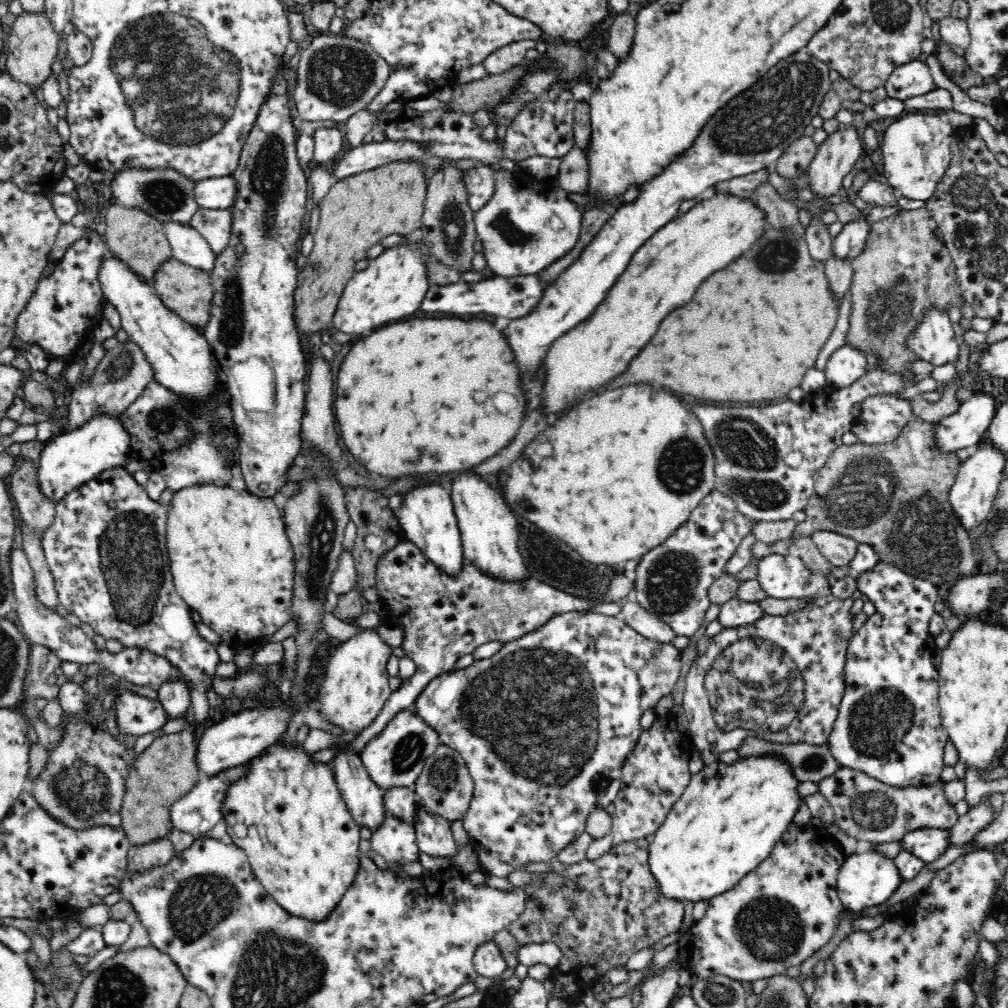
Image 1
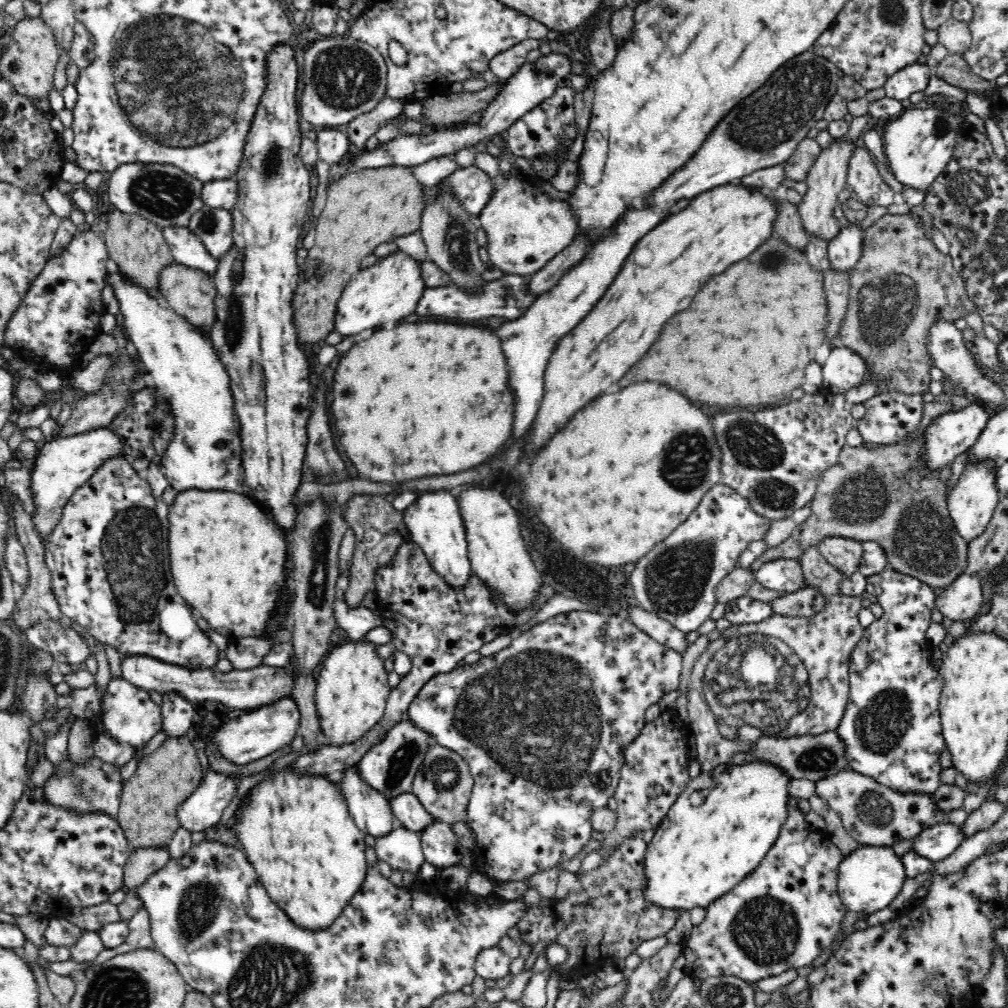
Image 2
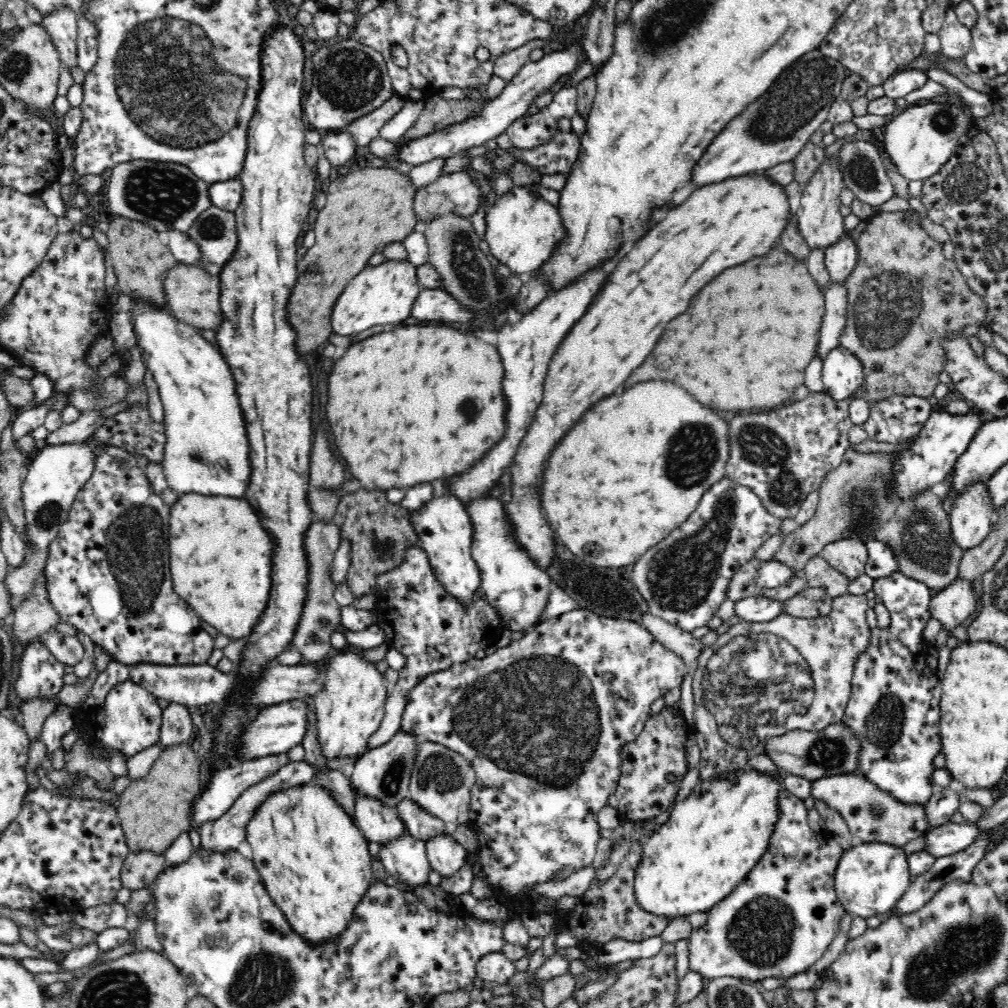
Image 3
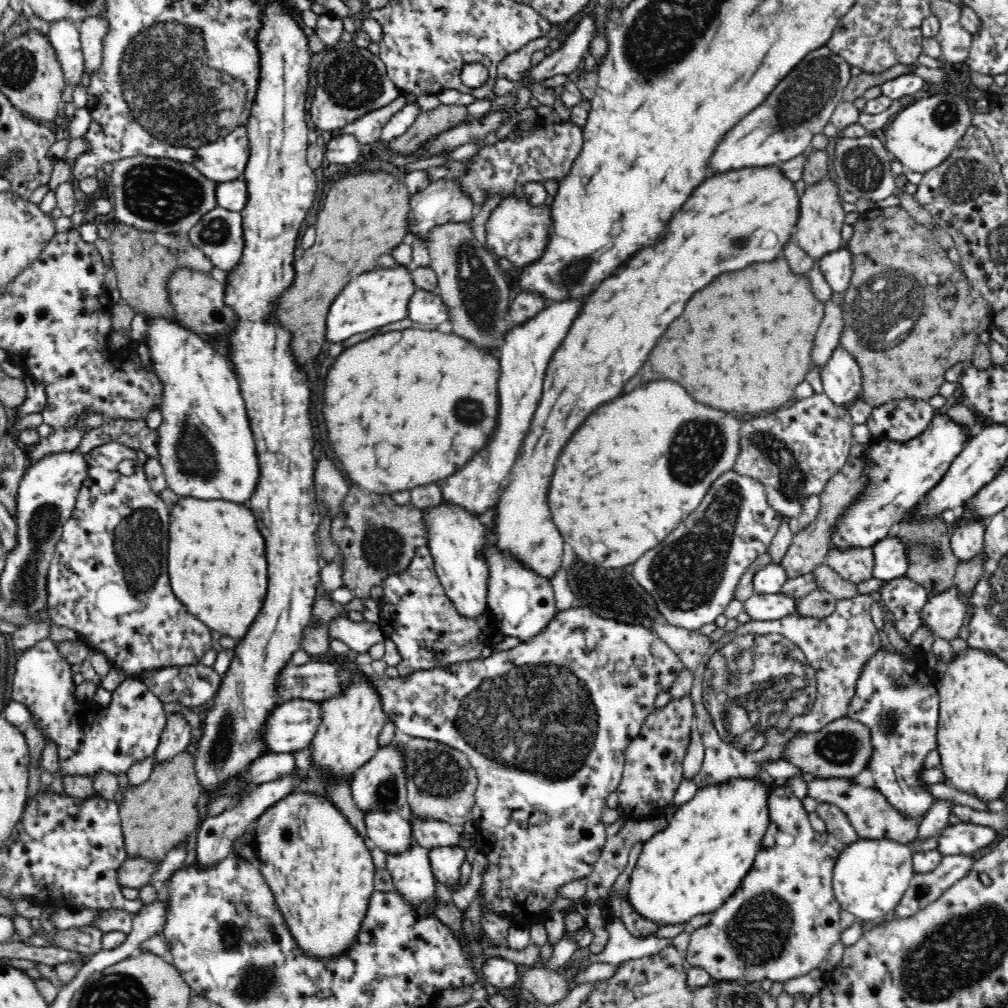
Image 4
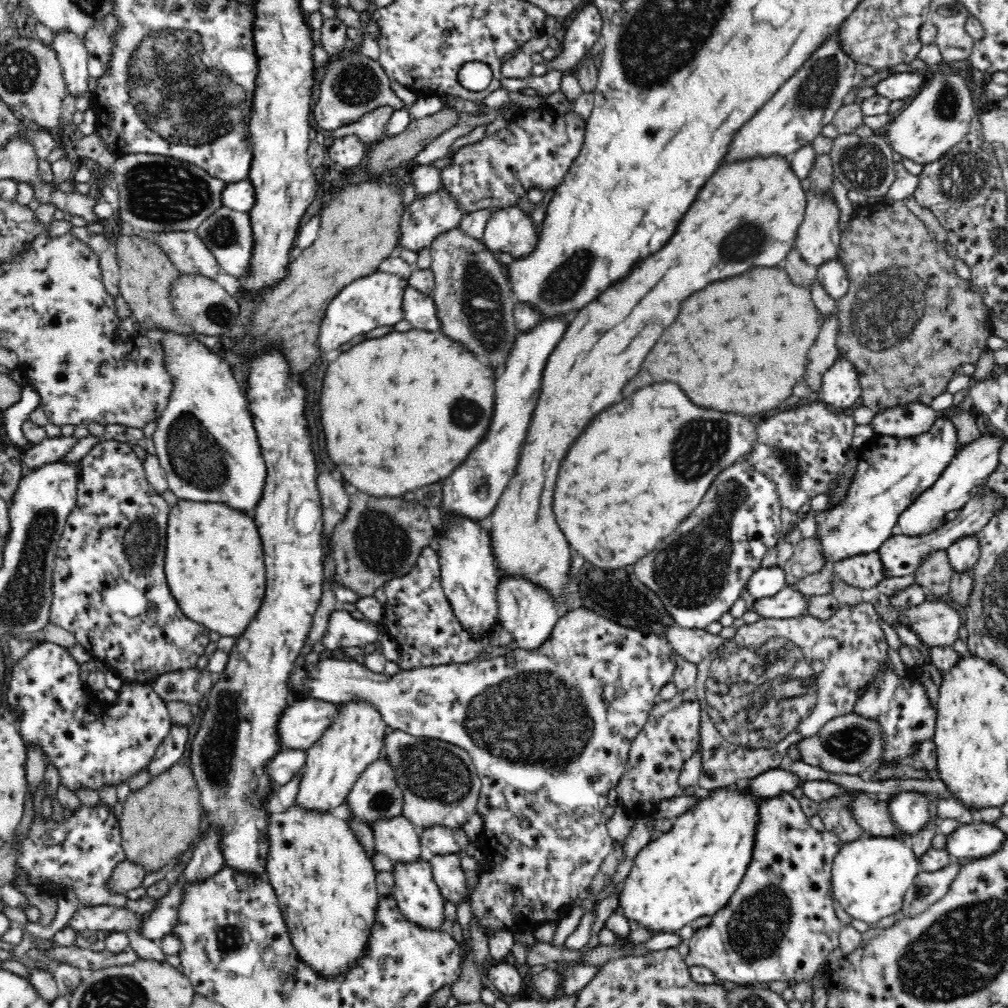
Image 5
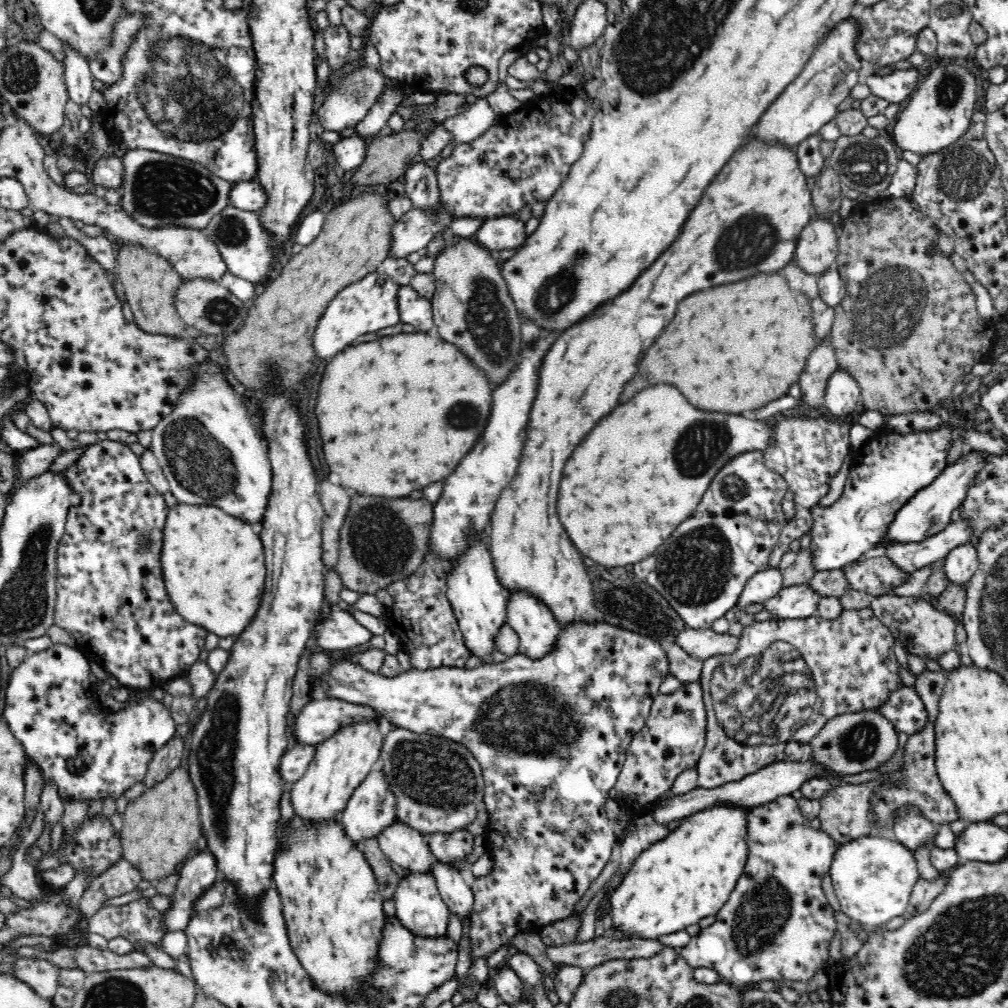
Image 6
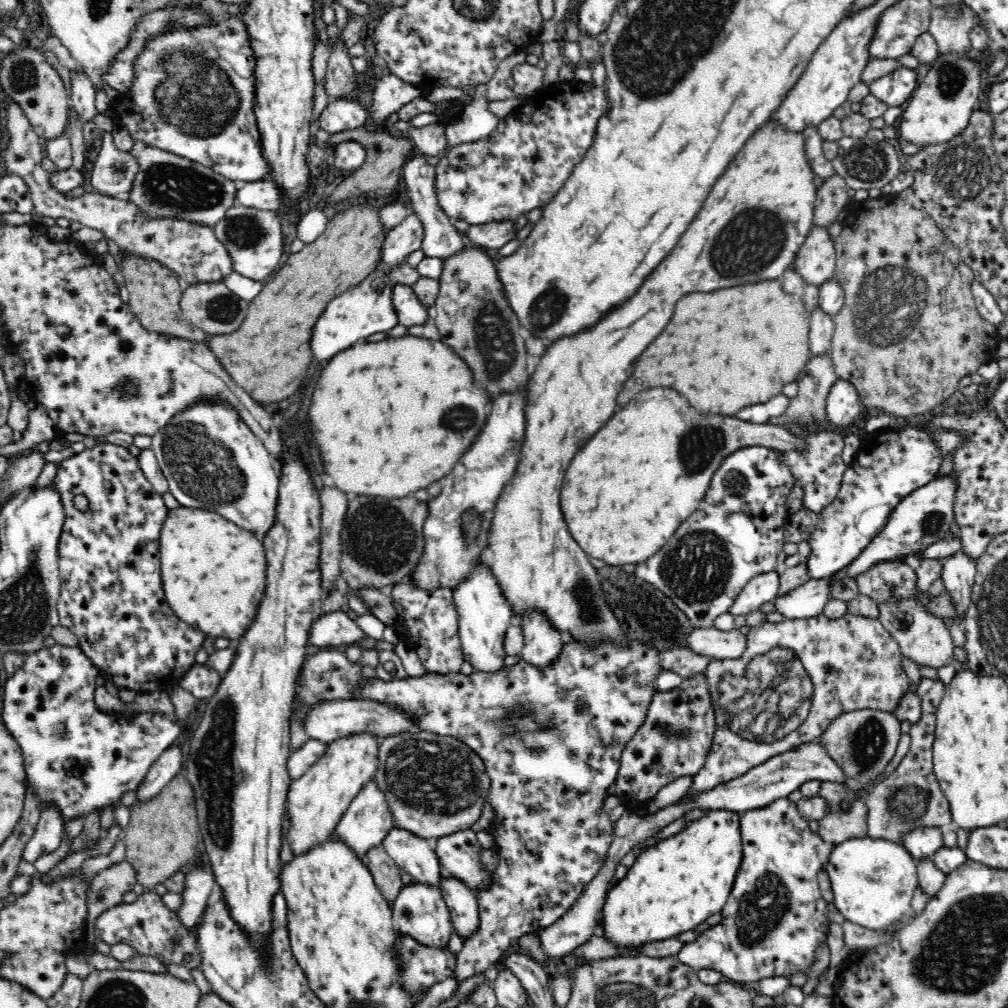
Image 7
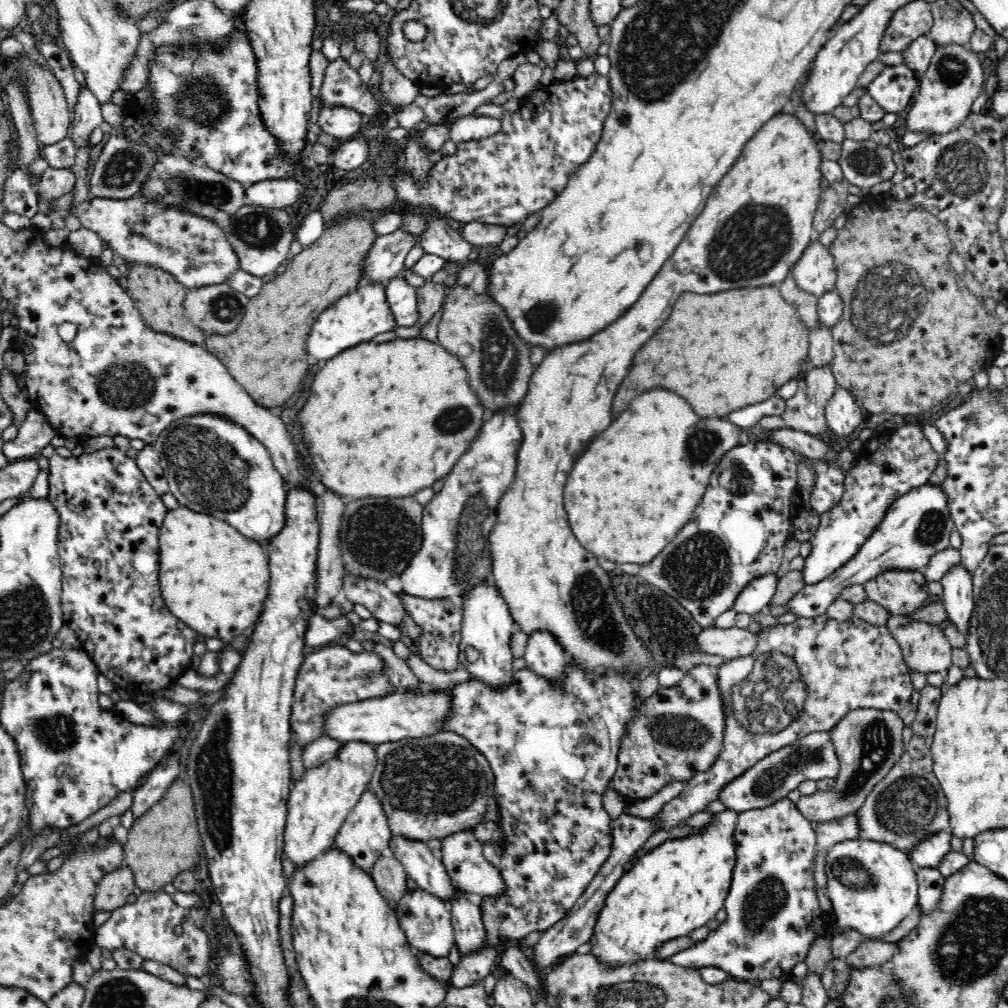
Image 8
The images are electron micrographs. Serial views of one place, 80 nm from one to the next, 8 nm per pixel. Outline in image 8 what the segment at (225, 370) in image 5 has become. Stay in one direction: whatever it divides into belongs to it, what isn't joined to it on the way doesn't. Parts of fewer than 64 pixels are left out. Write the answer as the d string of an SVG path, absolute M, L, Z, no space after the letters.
M211 412L184 416L172 421L160 432L154 442L150 442L159 457L164 476L169 484L169 491L175 496L180 506L196 512L206 512L220 520L226 520L244 536L260 542L264 547L270 536L276 536L284 526L284 500L286 500L286 482L274 466L267 448L244 427L232 422L225 416Z

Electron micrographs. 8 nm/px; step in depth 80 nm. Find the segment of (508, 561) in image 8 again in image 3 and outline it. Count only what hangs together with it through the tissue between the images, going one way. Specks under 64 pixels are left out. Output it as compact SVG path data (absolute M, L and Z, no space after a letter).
M746 175L738 178L724 180L720 184L710 184L706 188L694 190L692 195L682 206L670 210L666 218L634 244L634 248L623 254L604 284L602 292L594 298L594 304L586 310L582 320L572 328L572 332L562 340L558 352L550 362L550 370L546 375L543 386L543 399L538 412L532 419L532 426L524 436L522 444L518 446L513 465L512 474L512 501L505 506L509 516L515 540L527 551L530 558L542 569L550 566L554 558L554 532L550 530L548 522L542 516L542 506L538 500L538 484L544 466L548 464L548 456L558 440L580 420L584 410L588 410L598 400L606 398L604 394L612 394L618 386L624 384L634 368L638 368L646 356L654 350L658 338L662 336L666 324L686 312L690 300L718 274L726 268L744 264L752 256L762 256L770 248L774 248L774 240L779 240L780 232L786 226L790 215L790 204L785 188L769 182L764 176Z

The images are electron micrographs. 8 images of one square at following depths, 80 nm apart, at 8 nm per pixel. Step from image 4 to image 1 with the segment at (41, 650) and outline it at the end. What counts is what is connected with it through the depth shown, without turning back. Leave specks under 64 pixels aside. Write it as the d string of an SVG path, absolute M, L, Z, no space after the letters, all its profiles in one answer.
M120 690L116 700L118 727L122 732L142 736L162 729L167 722L167 712L159 700Z

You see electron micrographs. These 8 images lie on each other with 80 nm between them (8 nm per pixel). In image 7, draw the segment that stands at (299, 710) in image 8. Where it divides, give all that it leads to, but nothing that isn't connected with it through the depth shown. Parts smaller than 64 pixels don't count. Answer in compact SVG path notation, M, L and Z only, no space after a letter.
M324 648L313 656L308 655L301 669L302 686L297 686L295 693L304 701L300 712L300 719L306 719L306 712L321 701L337 699L351 700L355 698L353 689L361 686L363 680L363 667L359 664L348 662L344 649Z

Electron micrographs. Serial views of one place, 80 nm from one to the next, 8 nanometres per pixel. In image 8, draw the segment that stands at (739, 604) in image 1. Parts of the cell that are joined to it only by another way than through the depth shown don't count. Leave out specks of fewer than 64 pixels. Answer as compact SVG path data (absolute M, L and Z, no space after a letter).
M926 483L921 487L898 497L886 513L885 519L876 530L866 539L854 558L843 564L824 580L816 584L805 584L784 604L787 612L796 618L816 618L826 613L838 592L850 584L864 584L872 576L884 570L916 570L919 571L928 564L930 556L950 547L950 532L955 528L951 512L947 505L947 496L941 484Z

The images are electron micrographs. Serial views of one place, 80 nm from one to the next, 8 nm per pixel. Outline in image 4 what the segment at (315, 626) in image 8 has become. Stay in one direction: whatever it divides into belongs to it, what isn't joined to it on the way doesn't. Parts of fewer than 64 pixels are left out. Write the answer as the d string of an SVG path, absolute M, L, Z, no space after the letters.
M346 614L336 617L329 624L329 637L340 638L354 655L368 652L374 644L384 643L386 639L378 623L370 621L354 623L346 619Z

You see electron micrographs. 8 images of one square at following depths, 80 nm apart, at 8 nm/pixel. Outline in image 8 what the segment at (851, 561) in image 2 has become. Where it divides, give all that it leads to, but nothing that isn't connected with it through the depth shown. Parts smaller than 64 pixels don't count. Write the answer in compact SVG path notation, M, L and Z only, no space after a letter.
M884 570L866 580L862 587L868 599L894 614L913 613L933 598L924 576L916 570Z

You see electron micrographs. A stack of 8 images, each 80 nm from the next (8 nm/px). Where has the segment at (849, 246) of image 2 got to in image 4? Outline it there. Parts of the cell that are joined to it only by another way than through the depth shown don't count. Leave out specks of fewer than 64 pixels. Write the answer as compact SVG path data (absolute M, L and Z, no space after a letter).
M842 246L838 251L826 254L820 259L821 273L833 292L844 292L848 288L853 273L853 262L848 246Z

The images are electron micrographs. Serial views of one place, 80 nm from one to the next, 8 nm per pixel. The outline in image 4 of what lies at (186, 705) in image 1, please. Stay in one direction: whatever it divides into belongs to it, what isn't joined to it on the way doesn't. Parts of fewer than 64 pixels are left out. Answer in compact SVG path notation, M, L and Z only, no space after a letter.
M166 712L166 727L155 750L156 764L170 760L178 752L186 750L192 742L191 729L192 726L184 719L184 714Z

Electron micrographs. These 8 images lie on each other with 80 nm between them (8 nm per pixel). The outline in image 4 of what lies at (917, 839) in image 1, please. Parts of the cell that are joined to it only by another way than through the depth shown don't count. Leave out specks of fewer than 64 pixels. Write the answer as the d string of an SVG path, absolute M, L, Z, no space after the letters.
M949 824L936 835L936 850L941 856L972 854L988 848L996 840L997 831L981 824Z

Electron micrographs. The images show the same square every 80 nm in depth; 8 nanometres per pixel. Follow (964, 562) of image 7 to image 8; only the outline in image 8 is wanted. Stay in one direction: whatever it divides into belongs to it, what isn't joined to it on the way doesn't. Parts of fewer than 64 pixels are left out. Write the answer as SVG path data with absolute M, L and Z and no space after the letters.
M957 561L941 578L941 585L943 594L940 598L948 613L947 623L966 635L974 610L972 570Z

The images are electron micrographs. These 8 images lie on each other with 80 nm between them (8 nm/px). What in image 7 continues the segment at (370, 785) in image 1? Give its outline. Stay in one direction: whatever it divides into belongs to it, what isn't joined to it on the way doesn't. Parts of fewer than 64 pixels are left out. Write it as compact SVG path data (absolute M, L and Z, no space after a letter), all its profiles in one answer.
M394 826L384 837L381 846L413 880L438 887L443 876L443 868L428 842L432 840L426 840L409 830Z

